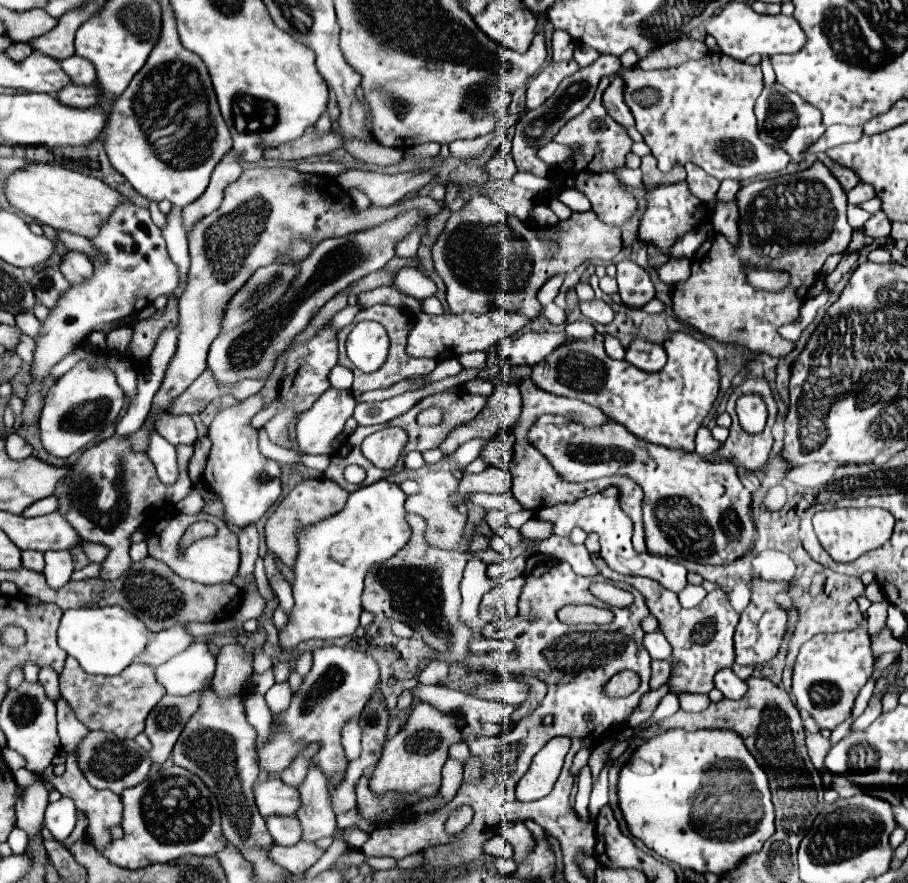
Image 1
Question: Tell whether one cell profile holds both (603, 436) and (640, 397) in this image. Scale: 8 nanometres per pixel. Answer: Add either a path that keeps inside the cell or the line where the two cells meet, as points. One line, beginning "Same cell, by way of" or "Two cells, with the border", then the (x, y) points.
Two cells, with the border (610, 421), (614, 420), (616, 423), (623, 425), (630, 433), (644, 441), (648, 441), (648, 443), (655, 443), (656, 445), (668, 448)

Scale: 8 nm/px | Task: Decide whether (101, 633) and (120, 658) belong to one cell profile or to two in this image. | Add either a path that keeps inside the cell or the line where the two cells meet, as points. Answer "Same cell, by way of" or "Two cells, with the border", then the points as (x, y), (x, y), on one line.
Same cell, by way of (120, 657)

